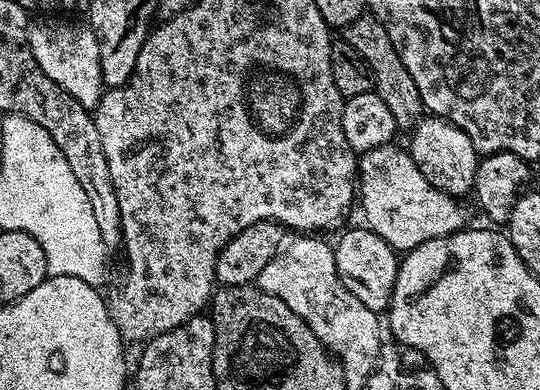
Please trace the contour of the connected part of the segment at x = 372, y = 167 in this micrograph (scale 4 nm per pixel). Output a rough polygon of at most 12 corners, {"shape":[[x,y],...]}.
{"shape":[[397,144],[359,158],[364,225],[398,252],[466,229]]}

